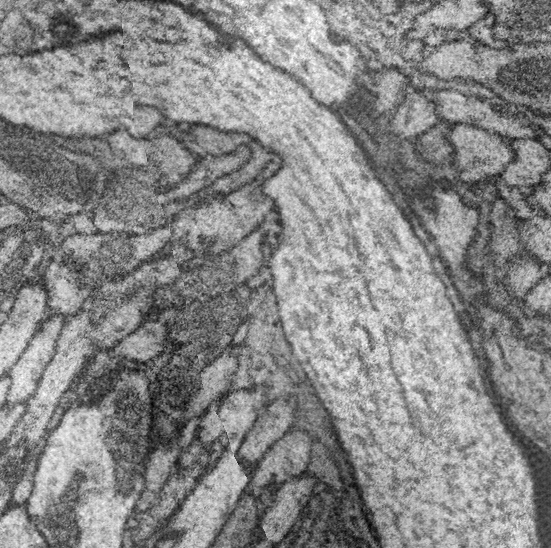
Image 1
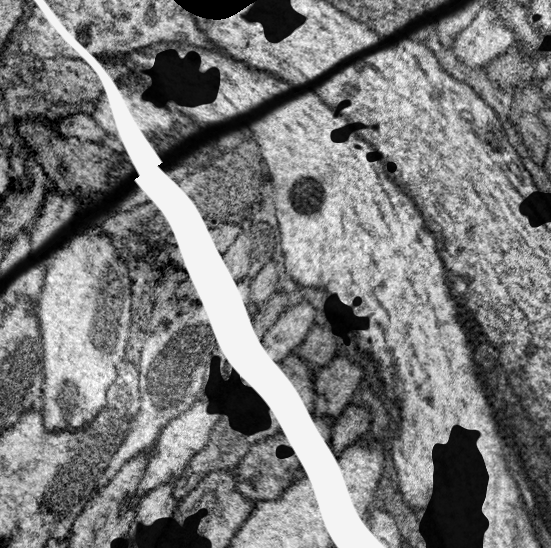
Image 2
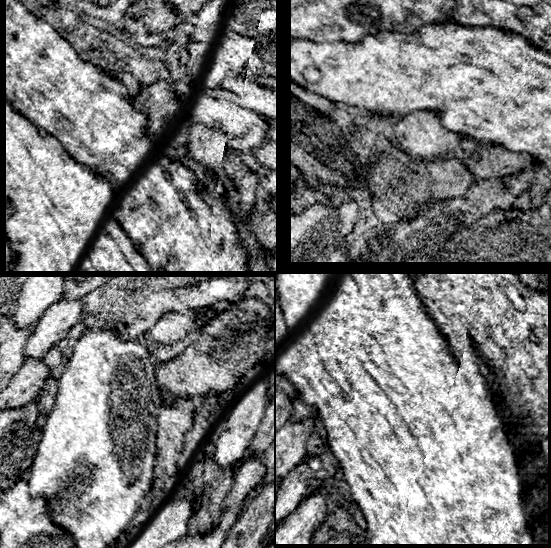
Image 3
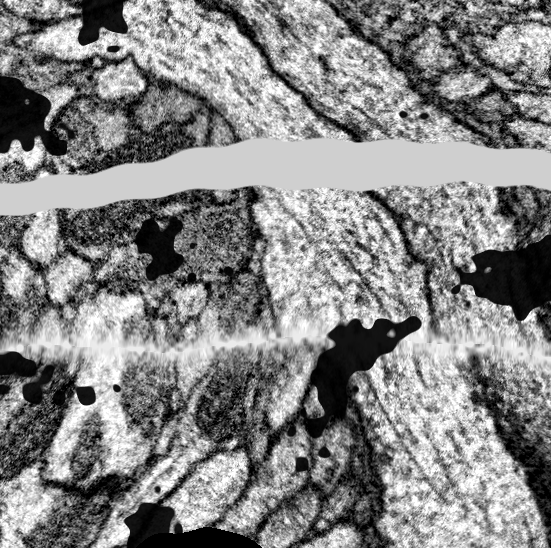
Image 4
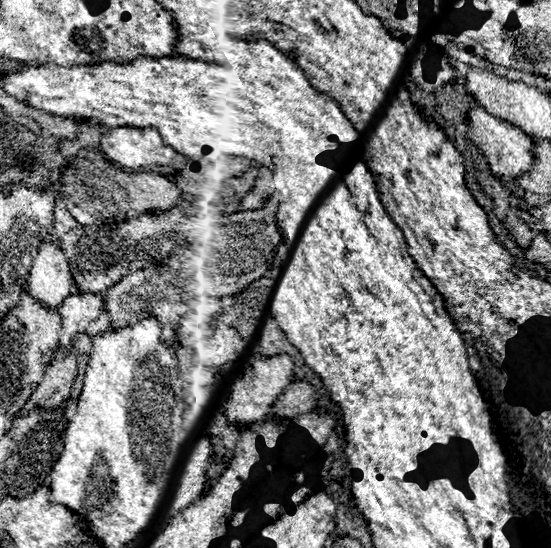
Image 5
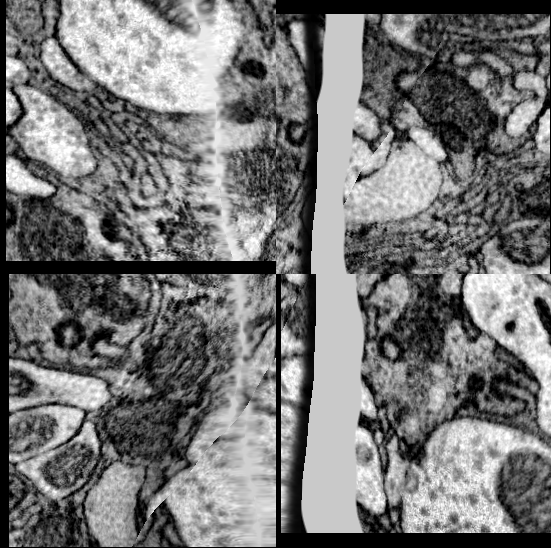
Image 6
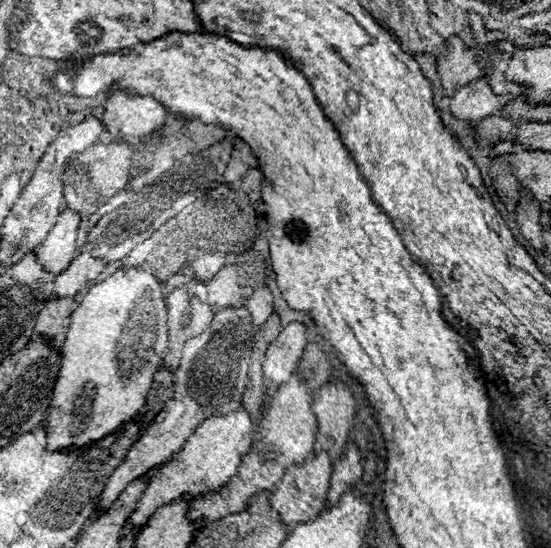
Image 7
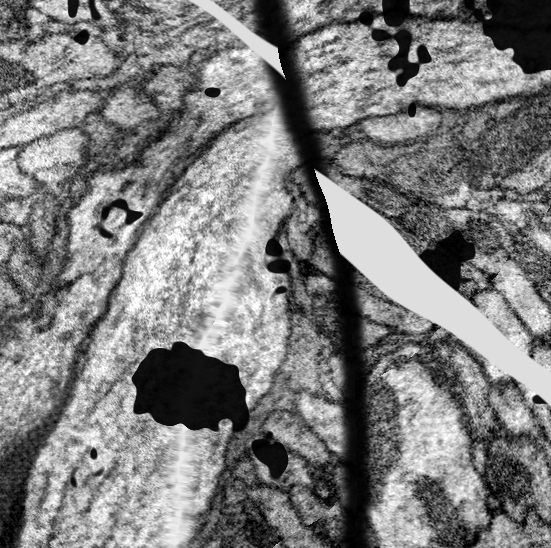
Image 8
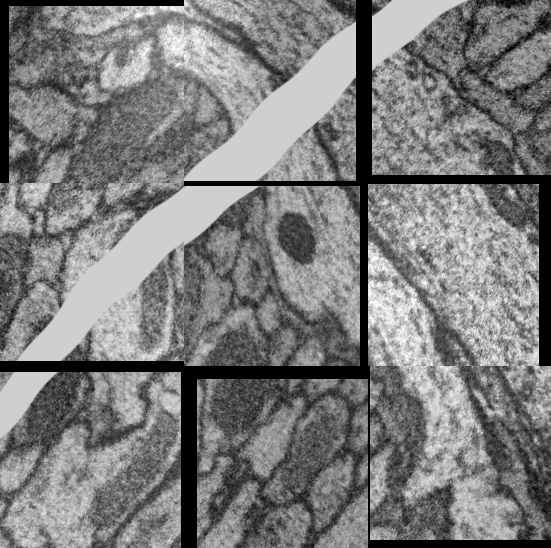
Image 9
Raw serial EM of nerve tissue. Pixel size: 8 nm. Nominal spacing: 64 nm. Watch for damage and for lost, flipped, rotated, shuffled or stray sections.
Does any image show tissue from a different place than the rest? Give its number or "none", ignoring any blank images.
6

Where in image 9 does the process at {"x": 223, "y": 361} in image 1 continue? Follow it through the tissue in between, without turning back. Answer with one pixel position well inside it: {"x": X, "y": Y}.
{"x": 270, "y": 314}

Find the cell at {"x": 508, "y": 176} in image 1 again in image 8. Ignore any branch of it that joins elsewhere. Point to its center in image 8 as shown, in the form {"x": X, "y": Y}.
{"x": 8, "y": 182}

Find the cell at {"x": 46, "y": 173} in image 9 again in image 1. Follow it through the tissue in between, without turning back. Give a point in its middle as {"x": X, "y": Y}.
{"x": 31, "y": 304}

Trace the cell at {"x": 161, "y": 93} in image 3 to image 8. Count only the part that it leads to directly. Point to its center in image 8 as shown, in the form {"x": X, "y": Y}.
{"x": 170, "y": 82}

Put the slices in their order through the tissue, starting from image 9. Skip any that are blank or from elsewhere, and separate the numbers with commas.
9, 2, 7, 4, 5, 3, 8, 1

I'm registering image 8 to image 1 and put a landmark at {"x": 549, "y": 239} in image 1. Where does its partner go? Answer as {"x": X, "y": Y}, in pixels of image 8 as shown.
{"x": 6, "y": 251}

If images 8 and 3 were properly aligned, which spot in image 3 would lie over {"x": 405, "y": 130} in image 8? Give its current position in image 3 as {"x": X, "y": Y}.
{"x": 425, "y": 147}

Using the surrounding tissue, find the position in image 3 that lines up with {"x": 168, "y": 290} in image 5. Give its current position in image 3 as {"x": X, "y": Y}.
{"x": 155, "y": 281}

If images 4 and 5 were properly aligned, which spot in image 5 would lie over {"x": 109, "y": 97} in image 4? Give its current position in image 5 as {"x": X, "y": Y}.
{"x": 125, "y": 153}

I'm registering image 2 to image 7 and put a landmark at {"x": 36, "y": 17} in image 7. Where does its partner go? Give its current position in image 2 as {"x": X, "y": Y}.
{"x": 29, "y": 15}

